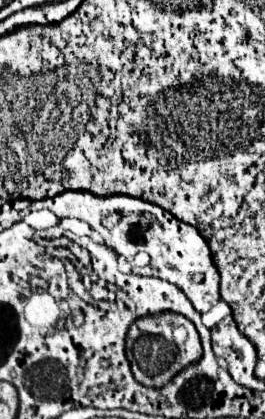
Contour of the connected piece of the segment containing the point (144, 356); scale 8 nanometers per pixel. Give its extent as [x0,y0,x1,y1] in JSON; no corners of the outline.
[126,313,202,389]

